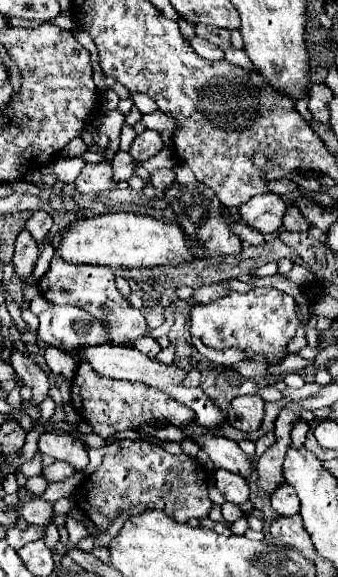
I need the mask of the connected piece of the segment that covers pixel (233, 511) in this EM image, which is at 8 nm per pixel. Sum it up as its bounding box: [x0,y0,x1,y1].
[222,502,244,522]

